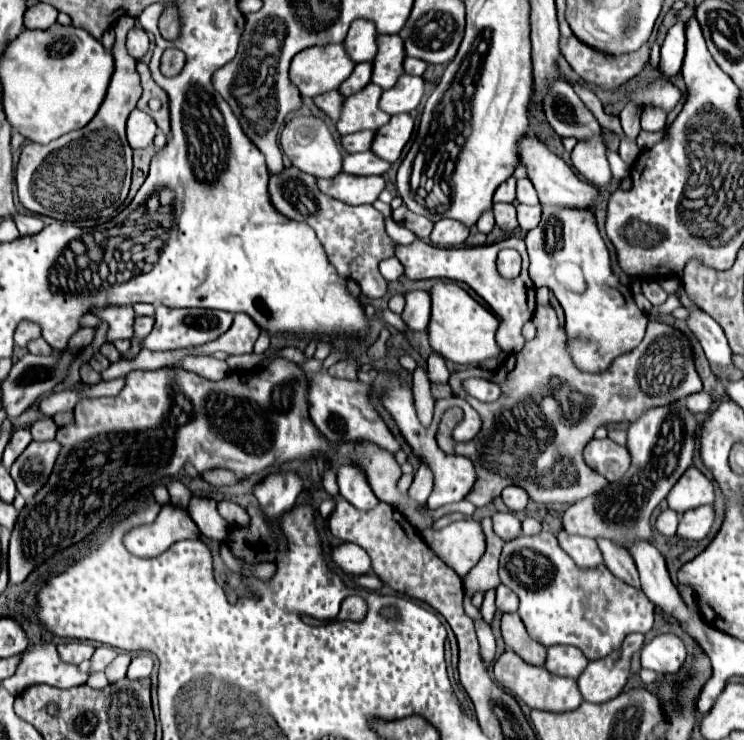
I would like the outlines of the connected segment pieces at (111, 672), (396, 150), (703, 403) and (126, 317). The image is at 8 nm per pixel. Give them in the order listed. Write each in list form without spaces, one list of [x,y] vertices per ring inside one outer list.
[[[120,653],[120,655],[106,667],[106,677],[108,677],[110,683],[120,681],[120,679],[126,677],[126,669],[128,669],[128,665],[130,665],[130,659],[132,659],[130,653]]]
[[[408,113],[392,115],[390,121],[376,131],[376,141],[372,143],[372,153],[384,161],[398,161],[404,145],[410,141],[414,129],[414,119]]]
[[[700,391],[700,393],[690,395],[686,399],[686,405],[688,405],[688,409],[692,409],[692,413],[708,413],[712,407],[712,397],[708,393]]]
[[[108,305],[104,309],[90,309],[94,315],[106,319],[110,323],[108,331],[108,341],[112,343],[114,339],[131,340],[134,336],[135,312],[132,306]]]

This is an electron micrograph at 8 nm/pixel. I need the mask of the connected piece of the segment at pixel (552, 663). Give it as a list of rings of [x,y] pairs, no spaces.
[[[554,645],[548,649],[544,667],[554,675],[576,679],[586,665],[588,665],[588,659],[584,657],[584,653],[580,653],[580,649],[570,645]]]

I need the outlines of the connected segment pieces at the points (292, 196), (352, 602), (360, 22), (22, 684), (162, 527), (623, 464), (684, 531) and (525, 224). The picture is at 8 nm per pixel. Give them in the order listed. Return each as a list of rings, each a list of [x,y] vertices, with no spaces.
[[[286,167],[280,175],[270,177],[268,185],[270,201],[278,213],[284,217],[290,217],[294,221],[304,221],[316,231],[316,237],[320,239],[328,261],[336,267],[338,275],[344,279],[354,279],[364,297],[382,297],[386,293],[388,281],[380,275],[378,263],[382,259],[394,257],[396,241],[392,241],[386,235],[384,229],[384,217],[380,211],[376,211],[372,205],[360,205],[360,207],[350,207],[346,203],[340,203],[316,187],[316,177],[306,175],[298,171],[296,167]]]
[[[352,595],[352,597],[346,597],[342,601],[342,607],[340,607],[340,615],[338,615],[338,621],[362,621],[368,613],[368,605],[362,597],[358,595]]]
[[[356,19],[350,25],[350,31],[344,39],[344,47],[348,57],[354,63],[364,63],[364,61],[372,61],[376,55],[376,27],[374,23],[366,21],[366,19]]]
[[[38,643],[20,655],[20,665],[16,673],[4,679],[2,687],[6,687],[8,693],[18,695],[34,683],[46,683],[52,687],[68,689],[74,685],[84,685],[86,679],[88,673],[80,673],[76,665],[60,661],[54,643]]]
[[[166,507],[152,525],[130,529],[123,542],[136,557],[156,557],[156,551],[166,551],[172,543],[194,537],[198,537],[198,527],[188,513],[174,513]]]
[[[592,439],[584,447],[584,459],[594,471],[604,475],[608,481],[618,481],[630,465],[628,449],[616,445],[610,439]]]
[[[700,505],[700,509],[688,509],[688,513],[682,513],[676,535],[682,539],[704,539],[714,523],[714,509],[712,505]]]
[[[518,205],[516,211],[518,211],[518,225],[520,225],[520,229],[530,231],[530,229],[534,229],[540,223],[540,215],[542,215],[542,207],[540,205],[536,205],[536,207]]]

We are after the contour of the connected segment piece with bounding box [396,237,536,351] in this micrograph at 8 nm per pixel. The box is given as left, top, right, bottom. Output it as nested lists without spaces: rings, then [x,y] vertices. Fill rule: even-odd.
[[[510,237],[504,239],[500,243],[494,245],[486,245],[486,247],[460,247],[460,249],[440,249],[434,247],[430,243],[424,243],[422,239],[414,241],[412,245],[398,245],[396,249],[396,257],[400,259],[400,263],[404,265],[408,279],[456,279],[462,281],[466,285],[470,285],[494,311],[494,315],[498,317],[498,303],[500,303],[500,327],[496,331],[496,343],[500,343],[500,347],[504,351],[516,351],[520,349],[520,345],[524,345],[524,337],[522,337],[522,325],[526,321],[530,321],[536,309],[536,287],[529,277],[529,257],[522,239],[518,237]],[[504,247],[514,247],[520,255],[522,255],[522,273],[508,281],[502,279],[496,271],[496,255],[500,249]]]

